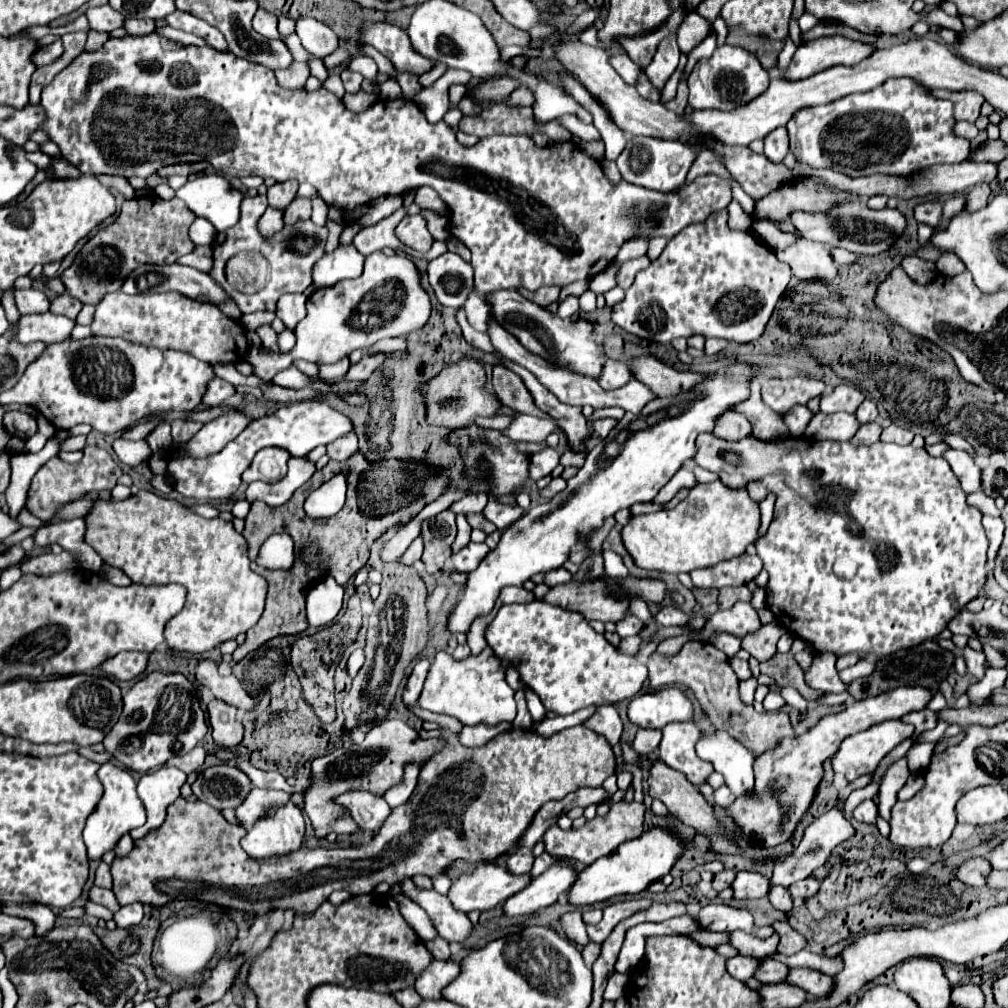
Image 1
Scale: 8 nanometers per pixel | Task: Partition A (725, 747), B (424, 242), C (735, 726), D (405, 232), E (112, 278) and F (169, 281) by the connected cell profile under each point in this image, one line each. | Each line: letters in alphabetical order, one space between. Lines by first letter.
A
B D
C
E
F

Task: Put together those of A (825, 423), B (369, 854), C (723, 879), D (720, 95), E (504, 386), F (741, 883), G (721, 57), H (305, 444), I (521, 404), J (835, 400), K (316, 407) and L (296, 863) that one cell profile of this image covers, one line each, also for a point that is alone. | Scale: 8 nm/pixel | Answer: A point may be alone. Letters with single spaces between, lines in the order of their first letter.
A
B L
C
D G
E I
F
H K
J

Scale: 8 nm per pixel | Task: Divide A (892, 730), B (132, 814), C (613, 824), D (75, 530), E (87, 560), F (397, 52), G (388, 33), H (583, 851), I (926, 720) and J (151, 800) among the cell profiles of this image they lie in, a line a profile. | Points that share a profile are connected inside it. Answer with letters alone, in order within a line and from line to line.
A
B
C H
D E
F G
I
J

